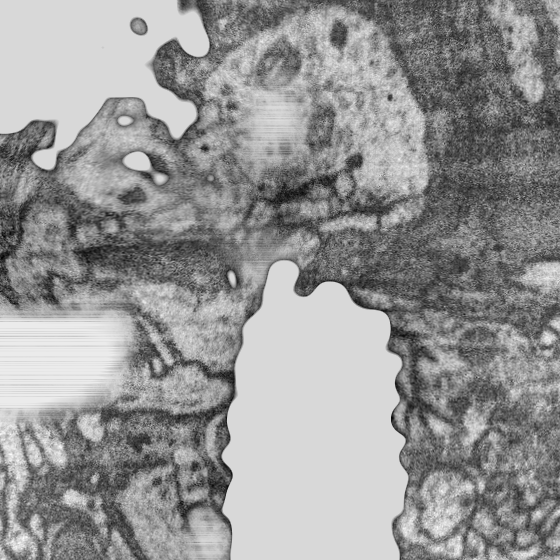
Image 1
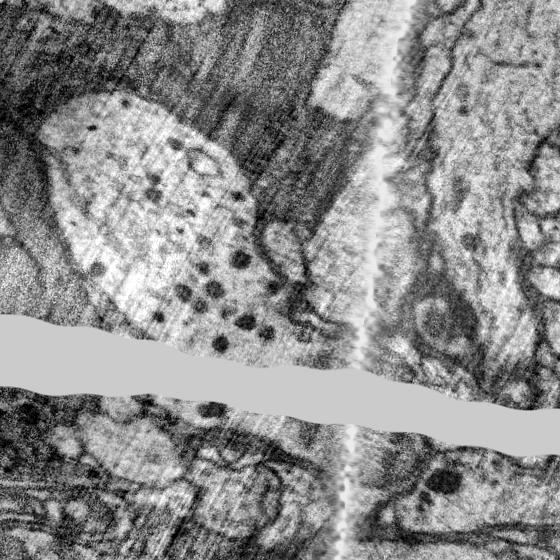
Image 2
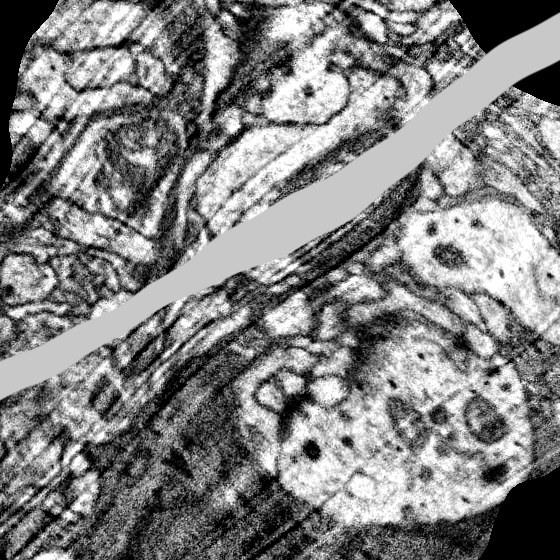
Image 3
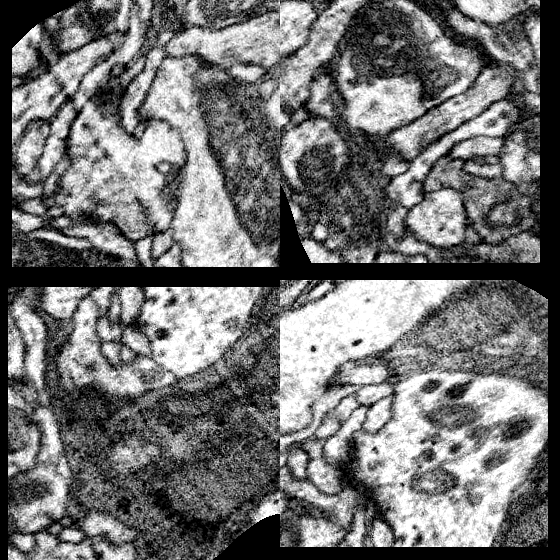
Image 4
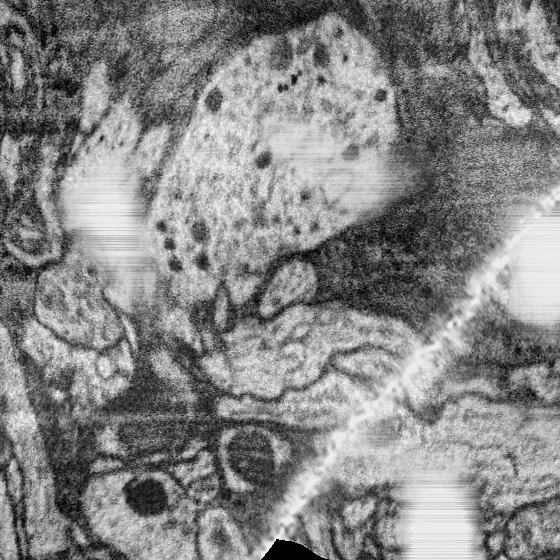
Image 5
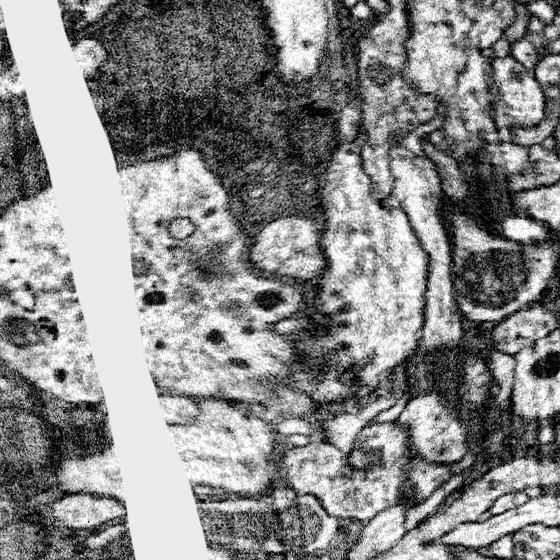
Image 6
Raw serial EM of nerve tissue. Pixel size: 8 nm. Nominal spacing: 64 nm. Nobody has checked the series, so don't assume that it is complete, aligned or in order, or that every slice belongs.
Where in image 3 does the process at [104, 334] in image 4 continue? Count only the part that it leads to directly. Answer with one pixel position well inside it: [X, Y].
[293, 384]

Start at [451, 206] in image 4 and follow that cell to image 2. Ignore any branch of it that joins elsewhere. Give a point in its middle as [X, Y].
[553, 174]

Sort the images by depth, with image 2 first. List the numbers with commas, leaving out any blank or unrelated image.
2, 5, 6, 1, 3, 4

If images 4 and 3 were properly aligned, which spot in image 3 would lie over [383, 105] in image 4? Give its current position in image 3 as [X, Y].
[98, 183]

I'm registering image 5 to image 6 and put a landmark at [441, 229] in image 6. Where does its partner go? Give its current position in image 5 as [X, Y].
[297, 416]

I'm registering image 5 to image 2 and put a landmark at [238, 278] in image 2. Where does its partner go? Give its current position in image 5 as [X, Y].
[238, 263]

